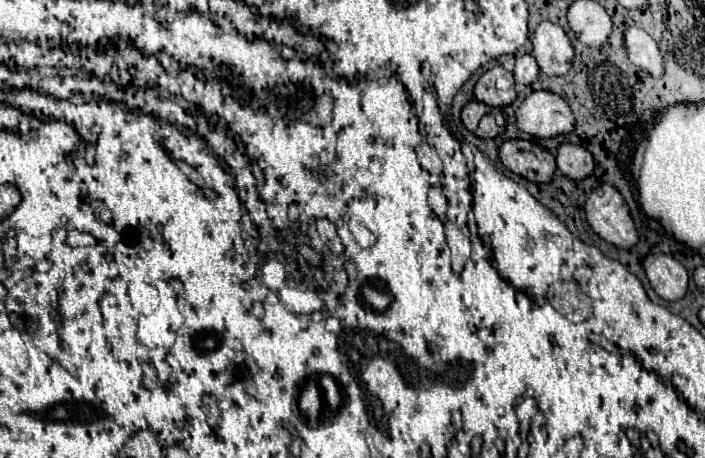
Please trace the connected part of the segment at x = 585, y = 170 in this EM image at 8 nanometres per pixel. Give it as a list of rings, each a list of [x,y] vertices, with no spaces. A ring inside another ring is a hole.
[[[570,143],[560,145],[556,161],[558,161],[558,169],[574,181],[586,179],[594,173],[594,157],[588,149],[580,145],[570,145]]]

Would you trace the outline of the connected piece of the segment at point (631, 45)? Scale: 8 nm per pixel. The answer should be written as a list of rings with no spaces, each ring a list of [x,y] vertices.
[[[628,27],[624,33],[624,45],[626,45],[628,57],[634,65],[648,71],[654,79],[660,79],[664,75],[662,53],[660,53],[656,41],[644,29]]]

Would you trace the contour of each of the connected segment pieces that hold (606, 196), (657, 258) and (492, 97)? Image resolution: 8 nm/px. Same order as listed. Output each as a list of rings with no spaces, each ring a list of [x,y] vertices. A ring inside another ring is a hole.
[[[608,183],[592,189],[586,201],[586,219],[594,233],[620,249],[628,249],[638,243],[638,231],[628,205],[620,191]]]
[[[664,253],[648,255],[644,259],[644,269],[650,279],[652,289],[666,301],[682,299],[688,291],[688,271],[686,267]]]
[[[500,65],[492,67],[478,79],[478,83],[474,87],[474,95],[478,101],[482,101],[490,107],[510,105],[516,99],[512,73]]]

